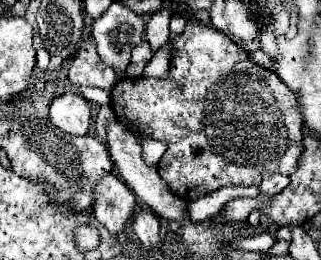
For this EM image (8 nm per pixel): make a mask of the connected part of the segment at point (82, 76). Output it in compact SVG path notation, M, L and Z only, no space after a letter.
M89 37L83 41L81 49L77 51L71 63L69 79L73 85L91 85L111 91L117 81L117 75L109 65L101 61L101 57L95 51L95 41Z

